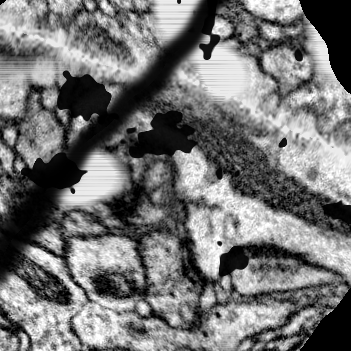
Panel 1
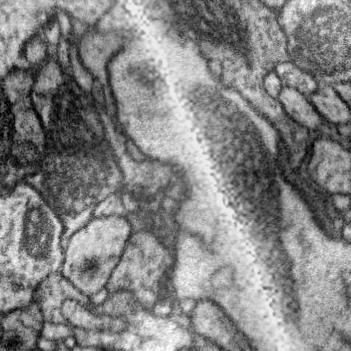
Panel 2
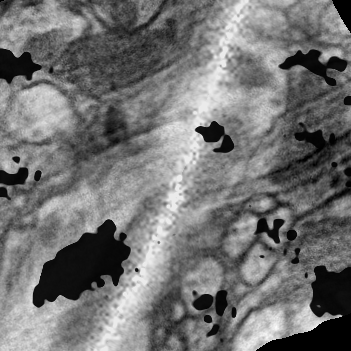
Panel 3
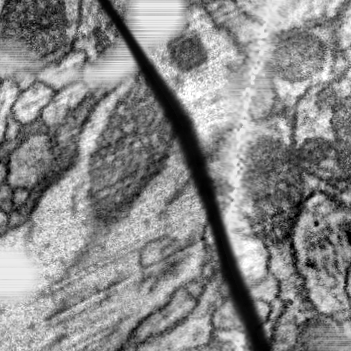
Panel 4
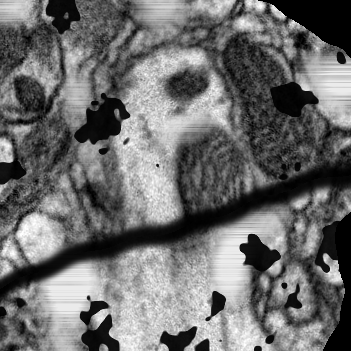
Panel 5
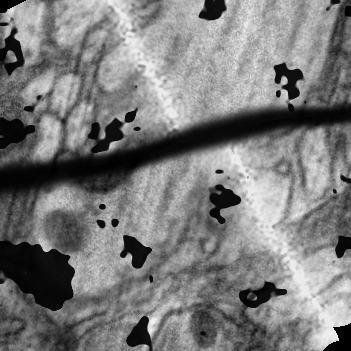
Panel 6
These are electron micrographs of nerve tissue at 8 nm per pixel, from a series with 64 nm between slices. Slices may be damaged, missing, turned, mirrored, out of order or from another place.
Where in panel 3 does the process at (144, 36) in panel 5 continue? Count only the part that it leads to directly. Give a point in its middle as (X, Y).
(269, 23)

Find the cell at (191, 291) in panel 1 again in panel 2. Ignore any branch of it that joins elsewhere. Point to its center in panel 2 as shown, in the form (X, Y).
(145, 264)

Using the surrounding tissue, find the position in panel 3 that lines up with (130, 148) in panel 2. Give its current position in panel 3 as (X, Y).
(166, 102)

